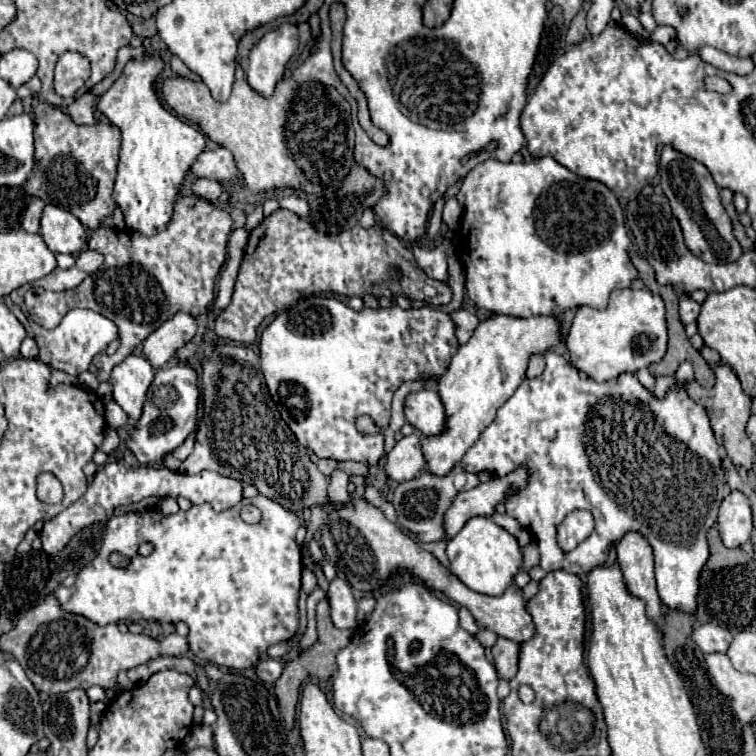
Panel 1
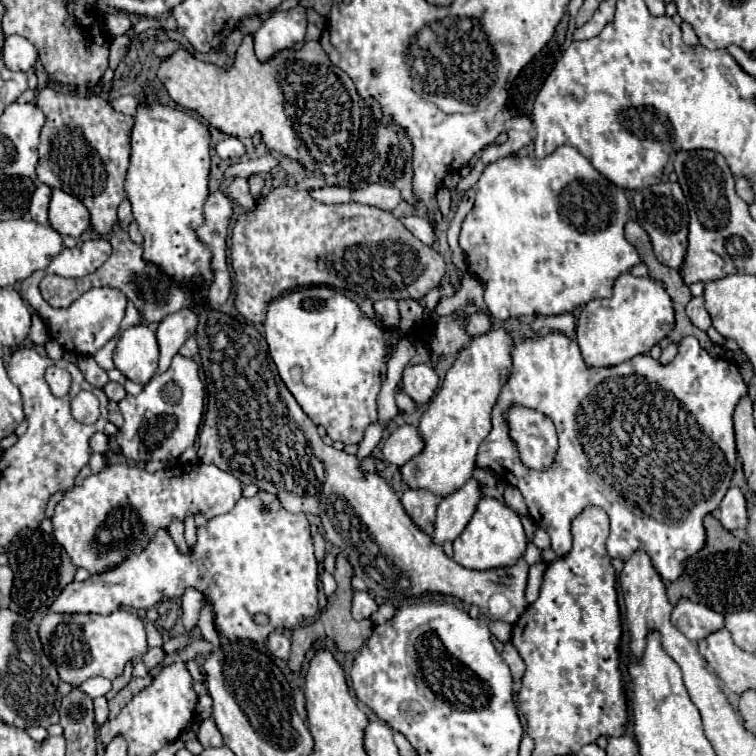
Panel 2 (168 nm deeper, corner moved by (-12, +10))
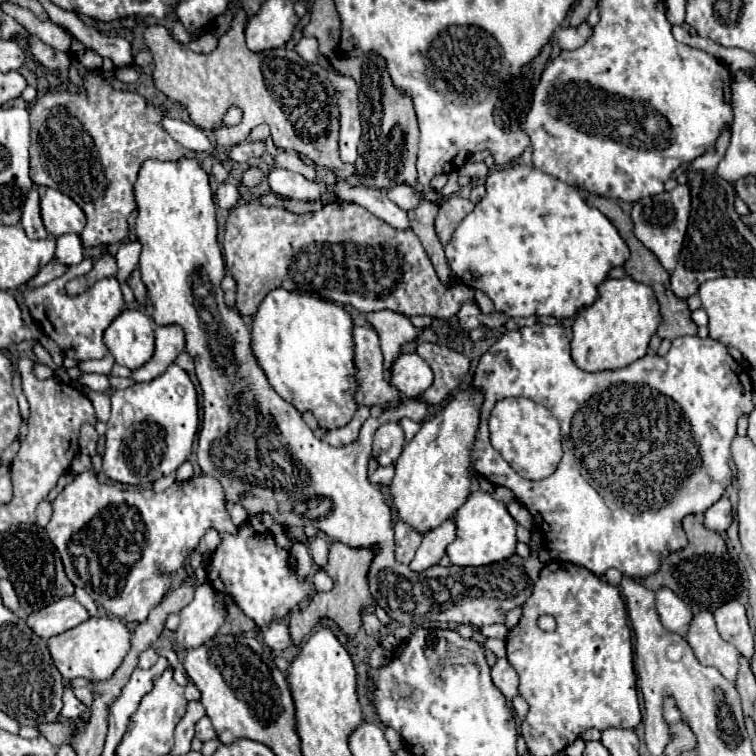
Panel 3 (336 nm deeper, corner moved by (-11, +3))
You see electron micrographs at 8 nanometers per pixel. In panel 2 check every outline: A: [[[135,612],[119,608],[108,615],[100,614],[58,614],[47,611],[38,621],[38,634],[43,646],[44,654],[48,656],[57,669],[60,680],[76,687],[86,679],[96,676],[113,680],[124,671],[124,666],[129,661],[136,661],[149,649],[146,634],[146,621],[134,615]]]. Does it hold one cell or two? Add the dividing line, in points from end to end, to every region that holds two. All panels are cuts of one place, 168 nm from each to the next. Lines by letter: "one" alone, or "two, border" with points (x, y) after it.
A: one

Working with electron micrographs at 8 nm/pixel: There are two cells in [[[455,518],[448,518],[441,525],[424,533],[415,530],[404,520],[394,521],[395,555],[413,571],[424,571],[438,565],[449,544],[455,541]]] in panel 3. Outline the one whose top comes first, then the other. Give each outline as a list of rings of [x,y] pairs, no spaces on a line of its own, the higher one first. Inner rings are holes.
[[[448,518],[441,525],[431,529],[430,532],[424,533],[415,557],[409,563],[411,570],[424,571],[431,566],[438,565],[443,555],[446,555],[446,549],[449,544],[455,541],[457,528],[455,518]]]
[[[404,520],[394,521],[395,555],[397,560],[409,565],[415,557],[423,538],[424,532],[415,530]]]

